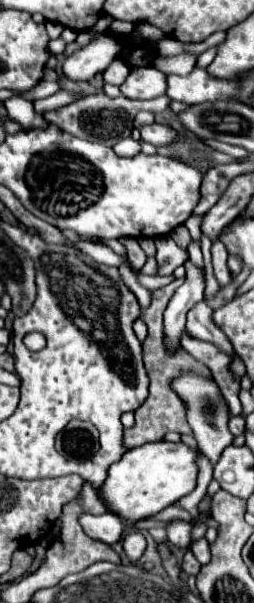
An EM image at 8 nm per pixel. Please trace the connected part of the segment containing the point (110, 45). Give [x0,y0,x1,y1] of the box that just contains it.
[61,33,123,81]

